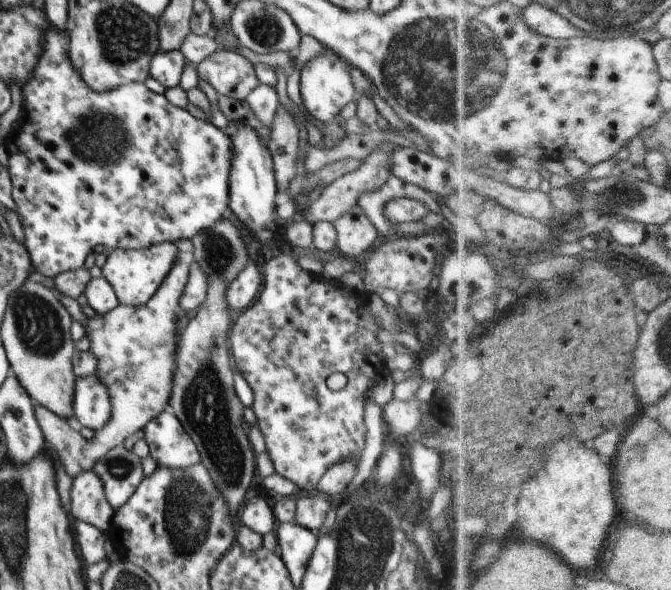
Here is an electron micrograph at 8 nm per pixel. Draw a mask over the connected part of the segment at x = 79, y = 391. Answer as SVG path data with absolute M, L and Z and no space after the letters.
M96 374L76 377L74 414L82 426L99 431L111 417L111 396Z

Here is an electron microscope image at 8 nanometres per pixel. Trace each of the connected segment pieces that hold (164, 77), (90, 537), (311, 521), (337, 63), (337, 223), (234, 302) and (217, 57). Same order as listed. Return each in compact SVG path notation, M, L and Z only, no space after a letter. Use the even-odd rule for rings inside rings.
M159 50L150 62L149 76L166 89L178 86L185 66L184 58L180 50L168 50L168 52Z
M76 520L74 522L74 536L76 536L76 546L78 546L78 552L82 556L84 566L86 564L90 566L94 562L97 564L106 559L104 541L107 535L103 531L87 522Z
M317 493L314 496L298 497L296 501L295 523L316 534L324 523L330 508L330 502L322 494Z
M332 51L324 52L308 62L300 71L300 98L302 106L322 124L331 122L346 104L358 97L356 88L352 83L350 68L347 62L340 60L339 56Z
M356 205L332 222L337 232L336 250L340 255L360 261L378 236L376 226Z
M282 253L277 257L270 259L266 262L264 267L264 283L262 283L262 276L260 276L260 270L254 262L250 262L244 267L244 270L228 284L228 290L226 290L226 304L228 308L232 310L240 310L241 315L234 323L233 328L230 331L229 346L230 351L234 355L238 370L242 373L244 380L248 382L252 392L254 394L254 403L252 409L256 416L257 426L264 437L267 453L272 459L274 464L274 470L280 476L287 478L290 482L294 482L300 490L314 490L317 488L318 482L326 470L346 458L354 455L354 458L359 458L359 454L362 454L364 450L364 444L366 444L366 422L364 422L364 404L366 404L367 392L371 386L375 384L375 379L381 375L391 374L390 370L386 368L386 362L384 356L382 356L382 342L378 340L378 331L384 330L382 326L378 326L376 318L372 316L372 312L368 310L368 296L367 294L360 294L356 292L350 292L346 290L343 285L337 281L328 280L325 277L315 275L305 271L298 264L297 258L292 254ZM334 372L340 372L347 376L348 383L342 390L332 391L328 389L326 380L330 374Z
M219 48L198 63L199 80L206 80L220 95L242 101L261 84L254 65L244 55Z

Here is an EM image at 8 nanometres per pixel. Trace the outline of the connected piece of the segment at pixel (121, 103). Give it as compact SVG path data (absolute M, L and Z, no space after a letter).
M54 25L46 28L44 38L40 40L40 46L42 46L42 54L34 68L32 78L28 80L28 84L22 86L22 109L18 119L11 125L6 142L3 143L4 148L8 150L10 161L7 168L13 184L11 194L16 202L16 212L22 222L24 245L32 261L31 266L36 266L36 270L46 278L53 279L62 272L75 271L84 267L84 260L88 255L94 253L95 246L104 246L108 250L147 249L163 242L174 243L181 238L194 238L204 228L212 228L216 222L223 219L230 200L228 180L230 180L232 170L233 145L230 135L222 132L209 121L195 118L188 110L170 104L164 94L154 93L144 83L132 82L132 84L123 84L108 92L94 92L80 78L80 72L72 66L68 58L68 48L70 48L68 34Z

